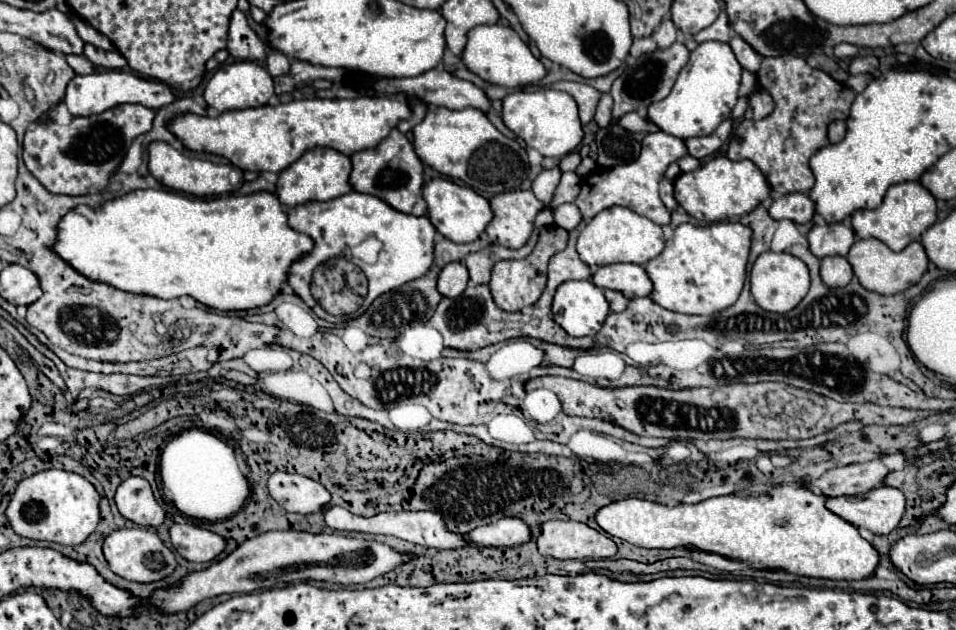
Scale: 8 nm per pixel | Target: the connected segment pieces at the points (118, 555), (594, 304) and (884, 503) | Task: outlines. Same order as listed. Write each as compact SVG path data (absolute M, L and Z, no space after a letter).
M121 528L121 530L111 532L103 542L103 554L117 576L125 580L141 582L141 584L159 582L171 576L177 568L175 554L161 542L161 538L155 532L147 528Z
M591 280L563 282L553 298L553 320L571 336L595 336L609 314L609 304Z
M881 484L865 496L827 498L825 506L857 528L867 528L875 534L889 534L899 526L907 500L899 488Z

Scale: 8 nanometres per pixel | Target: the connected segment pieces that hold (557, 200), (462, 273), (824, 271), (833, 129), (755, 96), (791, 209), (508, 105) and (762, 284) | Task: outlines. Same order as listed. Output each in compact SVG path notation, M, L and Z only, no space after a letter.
M575 172L562 173L554 196L554 204L551 203L549 207L555 211L561 204L574 202L580 192L580 182Z
M451 262L441 270L437 280L437 290L447 298L455 298L465 292L467 282L469 282L467 266L461 262Z
M827 256L821 260L821 278L829 288L841 288L851 282L853 268L843 256Z
M837 120L837 122L831 122L829 124L829 140L835 144L835 142L841 142L843 140L843 136L845 136L845 122L841 122L841 120Z
M755 90L749 96L749 106L747 106L745 118L749 118L749 120L761 120L761 118L769 116L773 108L775 108L775 104L773 104L771 94L767 90Z
M805 192L785 194L771 204L769 214L775 220L787 218L787 220L793 220L797 224L805 224L805 222L811 222L811 218L815 214L815 202Z
M535 90L513 92L503 98L503 122L521 136L529 148L535 148L543 156L563 158L573 152L583 140L583 124L579 120L579 108L571 94L559 90Z
M763 252L753 268L751 268L751 294L755 296L757 304L767 310L767 312L777 312L777 314L783 314L783 312L789 312L793 310L799 300L803 300L803 296L809 292L809 284L811 284L811 278L809 278L809 268L807 264L803 264L803 260L799 260L797 256L793 254L787 254L787 252Z

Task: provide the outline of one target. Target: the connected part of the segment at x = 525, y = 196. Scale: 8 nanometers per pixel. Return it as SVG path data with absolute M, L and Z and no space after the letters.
M511 190L491 198L491 208L495 214L487 226L491 240L507 248L521 248L533 232L533 222L543 202L531 190Z

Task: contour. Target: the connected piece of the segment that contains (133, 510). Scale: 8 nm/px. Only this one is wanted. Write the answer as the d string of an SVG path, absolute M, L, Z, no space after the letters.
M127 478L117 488L115 502L119 512L139 526L161 526L165 520L165 512L157 504L151 486L145 478Z

